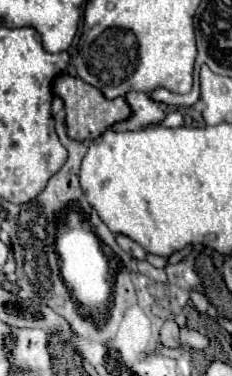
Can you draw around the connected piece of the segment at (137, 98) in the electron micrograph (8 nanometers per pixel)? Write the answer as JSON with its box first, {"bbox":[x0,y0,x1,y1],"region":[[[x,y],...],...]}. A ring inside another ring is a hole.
{"bbox":[115,92,163,130],"region":[[[129,92],[125,96],[127,104],[133,108],[133,116],[121,124],[115,124],[115,130],[139,130],[151,122],[163,120],[163,110],[157,106],[157,102],[151,100],[149,94],[145,92]]]}

